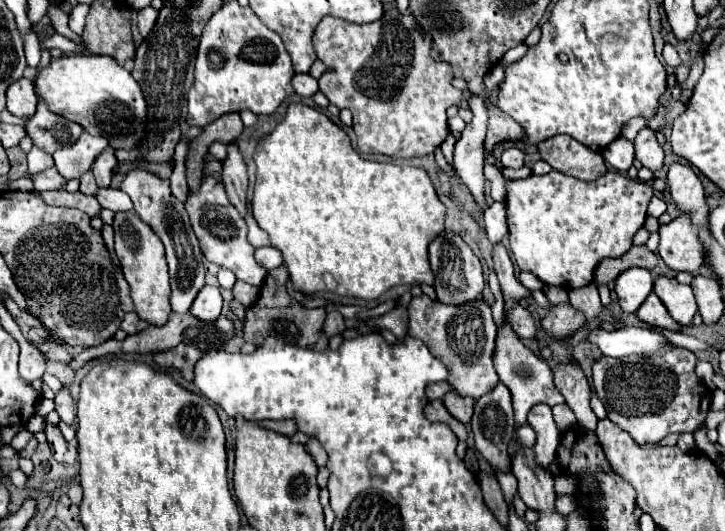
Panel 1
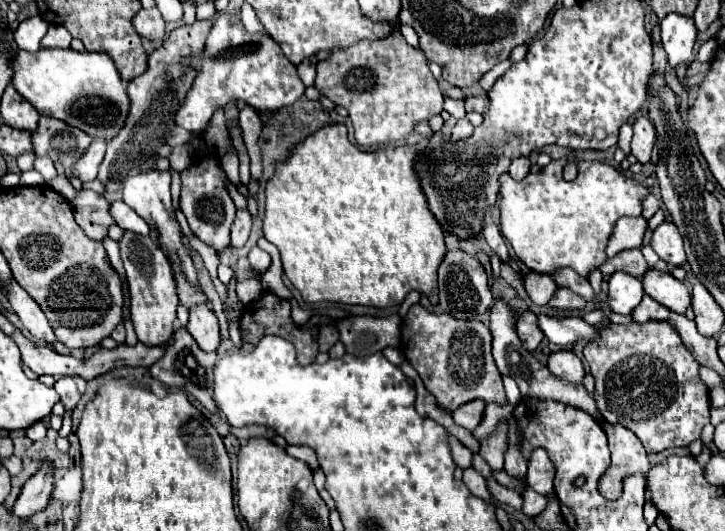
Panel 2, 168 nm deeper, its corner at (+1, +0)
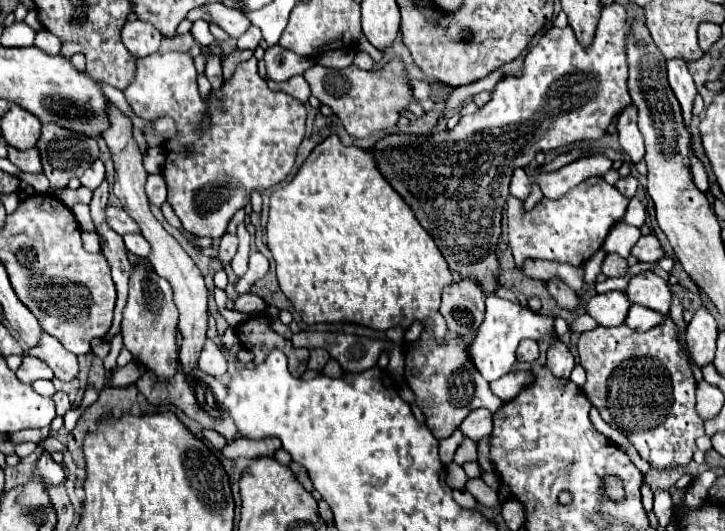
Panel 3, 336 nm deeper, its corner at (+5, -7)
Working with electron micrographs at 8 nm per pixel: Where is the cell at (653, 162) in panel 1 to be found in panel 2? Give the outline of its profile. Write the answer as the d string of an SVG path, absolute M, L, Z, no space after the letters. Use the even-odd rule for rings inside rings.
M638 116L636 122L632 124L634 136L632 136L632 154L638 158L640 164L646 164L650 160L650 152L654 148L656 140L656 130L652 122L646 116Z

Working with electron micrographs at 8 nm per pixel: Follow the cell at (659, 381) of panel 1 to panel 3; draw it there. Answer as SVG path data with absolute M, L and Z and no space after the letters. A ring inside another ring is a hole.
M672 319L646 333L632 331L626 325L596 327L594 331L580 335L578 355L580 365L586 369L586 385L582 387L584 395L600 411L600 417L636 447L638 455L648 461L650 467L664 469L686 465L692 459L692 453L696 451L696 439L704 435L704 421L696 413L696 381L678 343L676 325Z

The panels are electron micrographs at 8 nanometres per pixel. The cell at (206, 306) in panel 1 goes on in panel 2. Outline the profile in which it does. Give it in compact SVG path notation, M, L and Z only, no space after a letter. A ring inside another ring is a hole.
M200 304L200 308L190 310L190 322L186 328L204 352L216 352L218 350L218 346L220 346L218 320L216 320L214 312L208 310L206 304Z

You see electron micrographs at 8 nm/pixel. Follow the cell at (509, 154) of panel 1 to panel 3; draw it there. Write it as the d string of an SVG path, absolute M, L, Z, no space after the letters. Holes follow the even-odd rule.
M516 169L514 177L510 181L510 195L518 197L518 199L526 199L528 193L530 193L530 179L524 169Z

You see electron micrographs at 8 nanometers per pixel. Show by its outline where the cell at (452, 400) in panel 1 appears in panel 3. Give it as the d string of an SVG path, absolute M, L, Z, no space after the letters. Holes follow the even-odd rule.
M474 409L462 421L460 431L472 441L480 441L480 439L488 437L492 433L492 415L490 415L490 411L488 409Z

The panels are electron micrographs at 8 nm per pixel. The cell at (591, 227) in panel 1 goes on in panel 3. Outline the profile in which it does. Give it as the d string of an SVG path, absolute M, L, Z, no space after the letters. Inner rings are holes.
M590 177L560 199L544 197L530 211L524 209L524 201L514 199L512 195L506 199L506 207L508 245L520 269L524 267L526 259L562 261L570 263L572 267L580 267L596 253L596 249L602 247L610 227L624 217L628 197L620 195L620 191L614 185L608 185L604 177Z

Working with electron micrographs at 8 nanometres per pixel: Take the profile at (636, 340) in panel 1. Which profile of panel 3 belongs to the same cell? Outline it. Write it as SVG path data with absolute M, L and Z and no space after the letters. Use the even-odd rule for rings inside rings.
M486 295L486 317L476 333L476 339L470 343L470 357L476 365L476 369L482 373L482 377L492 383L506 375L516 359L516 347L522 339L534 339L540 341L544 337L556 339L556 329L554 329L554 317L532 313L528 307L520 303L500 299L498 295Z

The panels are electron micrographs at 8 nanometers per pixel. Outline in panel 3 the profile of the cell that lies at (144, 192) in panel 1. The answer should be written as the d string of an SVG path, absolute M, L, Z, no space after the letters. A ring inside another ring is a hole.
M148 175L146 179L146 195L152 205L160 207L166 201L166 183L162 175Z

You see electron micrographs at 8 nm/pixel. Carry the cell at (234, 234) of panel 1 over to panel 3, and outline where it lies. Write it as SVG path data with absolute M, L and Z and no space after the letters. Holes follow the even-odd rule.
M170 51L170 53L162 53L162 55L160 55L160 53L154 53L154 55L148 55L148 57L138 59L136 77L134 77L134 81L130 83L130 87L124 91L124 95L126 95L128 103L130 103L130 107L134 109L134 113L136 113L138 117L142 117L142 119L172 117L172 119L176 121L176 125L178 125L178 135L176 135L174 139L168 139L168 141L166 141L164 177L166 177L166 183L168 183L168 201L170 201L170 205L174 207L174 213L178 215L182 227L184 227L186 231L198 235L198 237L216 237L216 239L222 237L222 235L226 233L226 227L228 227L228 223L232 221L234 213L250 201L250 191L252 191L252 189L262 191L262 189L266 189L266 187L272 187L272 185L280 183L280 181L290 173L290 169L292 169L292 165L294 165L294 157L296 157L298 145L300 145L300 141L304 139L304 121L306 121L306 109L304 109L304 105L302 105L298 99L294 99L294 97L290 97L290 95L286 95L286 93L274 93L274 91L266 85L266 79L262 79L262 77L258 75L258 67L256 67L256 65L258 65L256 57L252 57L252 59L248 59L248 61L244 61L244 63L240 63L238 69L236 69L236 73L234 73L234 77L232 77L230 81L226 81L224 87L222 87L216 95L212 93L212 97L210 97L210 115L212 115L212 117L210 117L210 127L208 127L206 131L200 131L200 117L202 117L206 105L204 105L204 101L202 101L202 97L200 97L200 93L198 93L194 59L192 59L188 53Z

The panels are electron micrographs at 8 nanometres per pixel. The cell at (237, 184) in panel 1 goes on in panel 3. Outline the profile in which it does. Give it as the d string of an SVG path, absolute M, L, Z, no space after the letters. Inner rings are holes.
M226 233L222 239L220 239L220 247L218 247L218 251L220 251L220 261L222 263L228 263L228 261L232 261L232 257L236 255L236 249L238 249L238 235L234 233Z

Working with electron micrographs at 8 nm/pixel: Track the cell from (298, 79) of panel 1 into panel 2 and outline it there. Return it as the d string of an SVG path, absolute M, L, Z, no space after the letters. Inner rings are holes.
M314 58L302 60L302 62L298 64L298 74L300 74L300 80L302 80L306 86L312 86L312 84L314 84L314 78L316 78L316 60L314 60Z

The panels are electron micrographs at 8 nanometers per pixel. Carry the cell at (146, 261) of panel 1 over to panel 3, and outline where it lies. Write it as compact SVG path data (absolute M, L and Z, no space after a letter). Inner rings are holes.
M144 259L144 265L134 263L130 273L128 303L124 307L124 319L122 319L124 347L134 355L136 361L144 363L158 377L174 377L176 373L178 363L176 323L178 323L178 309L174 307L172 291L166 279L154 273L148 259Z

